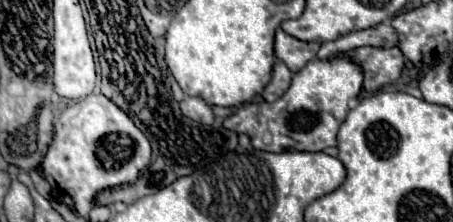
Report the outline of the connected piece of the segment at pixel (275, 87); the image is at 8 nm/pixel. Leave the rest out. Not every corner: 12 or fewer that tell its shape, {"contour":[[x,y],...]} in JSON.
{"contour":[[276,61],[264,101],[282,97],[292,79],[290,69]]}

